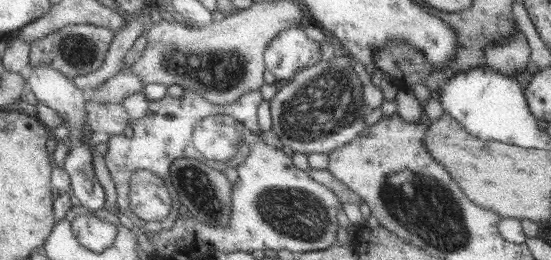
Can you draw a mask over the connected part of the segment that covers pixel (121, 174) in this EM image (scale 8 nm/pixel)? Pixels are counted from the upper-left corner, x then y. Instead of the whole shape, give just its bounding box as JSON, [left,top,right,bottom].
[103,89,261,232]

